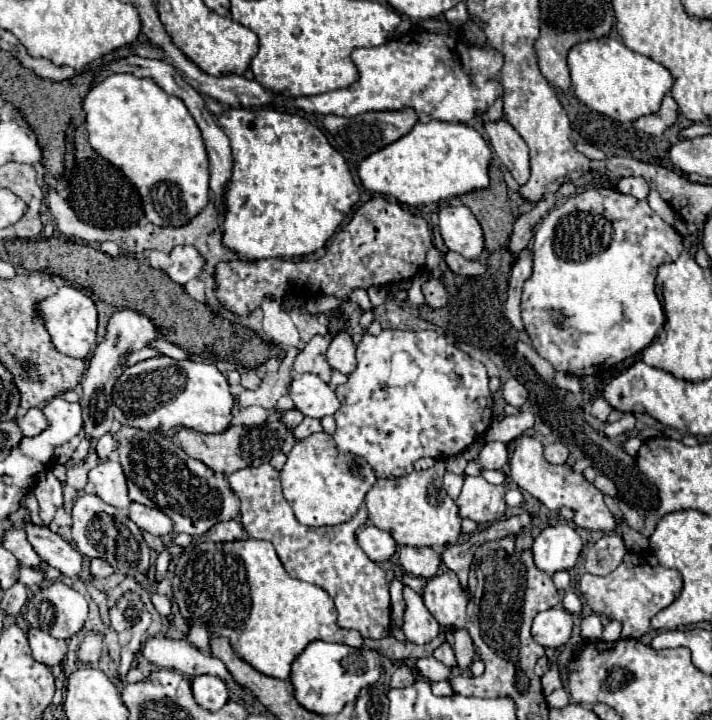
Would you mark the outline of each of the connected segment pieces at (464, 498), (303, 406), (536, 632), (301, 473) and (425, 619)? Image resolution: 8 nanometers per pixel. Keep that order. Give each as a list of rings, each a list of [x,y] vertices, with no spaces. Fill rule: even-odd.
[[[465,477],[463,491],[455,501],[461,519],[471,519],[479,525],[493,523],[505,515],[505,485],[491,485],[483,477]]]
[[[303,373],[301,377],[291,381],[289,397],[303,415],[315,419],[333,415],[339,409],[339,399],[335,391],[325,381],[311,373]]]
[[[553,607],[537,613],[537,617],[533,619],[531,635],[539,645],[557,649],[569,641],[571,629],[573,629],[571,613],[567,613],[563,607]]]
[[[315,433],[297,441],[281,469],[283,495],[293,507],[297,521],[307,527],[339,525],[351,519],[375,481],[377,477],[371,467],[363,459],[355,459],[355,455],[337,451],[333,437],[327,433]]]
[[[405,585],[403,595],[405,595],[405,603],[407,603],[407,611],[403,617],[403,633],[405,633],[407,641],[425,645],[433,637],[437,637],[439,623],[435,623],[433,615],[423,605],[423,599],[419,593],[415,593],[411,587]]]

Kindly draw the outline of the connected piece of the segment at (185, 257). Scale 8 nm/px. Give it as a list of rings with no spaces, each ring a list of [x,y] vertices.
[[[175,247],[171,251],[171,265],[165,269],[165,273],[175,283],[185,285],[201,273],[201,267],[203,259],[199,259],[199,253],[193,247]]]

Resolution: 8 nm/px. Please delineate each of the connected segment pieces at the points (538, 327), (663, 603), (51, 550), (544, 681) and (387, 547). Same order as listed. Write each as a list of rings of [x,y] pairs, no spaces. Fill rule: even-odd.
[[[589,189],[589,191],[583,191],[579,195],[573,195],[569,199],[565,199],[563,203],[559,203],[543,221],[541,225],[537,227],[535,231],[535,237],[533,237],[533,273],[531,277],[525,281],[523,285],[523,297],[521,297],[521,317],[523,317],[523,325],[525,325],[525,331],[533,343],[533,347],[537,349],[537,353],[547,359],[555,371],[565,371],[565,373],[571,373],[575,377],[585,377],[585,375],[595,375],[597,371],[605,369],[605,367],[611,367],[611,365],[617,365],[621,363],[623,359],[627,357],[633,357],[637,353],[641,353],[653,339],[655,339],[655,333],[661,331],[663,327],[663,319],[665,319],[665,313],[663,313],[663,307],[655,295],[655,275],[657,275],[657,267],[661,263],[671,263],[675,261],[683,251],[683,241],[681,241],[681,235],[671,227],[667,225],[651,207],[647,201],[639,201],[635,199],[633,195],[625,195],[625,193],[619,193],[615,189]]]
[[[651,551],[649,559],[643,553],[627,553],[623,563],[605,577],[585,573],[579,581],[579,589],[583,593],[583,599],[595,613],[623,623],[621,639],[639,639],[649,633],[651,617],[679,597],[683,589],[683,579],[679,571],[661,567]]]
[[[25,521],[23,529],[27,533],[27,541],[31,543],[31,547],[51,567],[59,569],[63,575],[73,577],[73,579],[77,577],[91,579],[91,575],[87,575],[87,567],[83,563],[81,553],[71,543],[61,539],[59,533],[53,533],[49,527],[35,525],[31,521]]]
[[[549,669],[541,677],[541,687],[543,687],[543,695],[551,695],[551,691],[555,691],[557,687],[563,687],[563,671],[561,669]]]
[[[365,525],[359,531],[357,541],[359,541],[361,549],[367,553],[367,557],[371,561],[375,561],[375,563],[387,561],[397,549],[397,545],[391,539],[391,535],[387,531],[383,531],[383,529],[377,529],[375,525]]]

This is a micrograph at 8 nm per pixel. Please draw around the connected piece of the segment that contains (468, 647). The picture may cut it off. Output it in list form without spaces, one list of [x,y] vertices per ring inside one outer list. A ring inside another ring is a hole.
[[[459,629],[455,633],[455,647],[453,647],[453,651],[455,651],[455,657],[457,657],[459,671],[467,671],[471,667],[475,651],[473,651],[471,637],[469,637],[469,633],[465,629]]]

